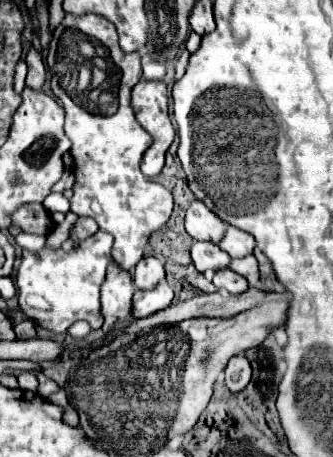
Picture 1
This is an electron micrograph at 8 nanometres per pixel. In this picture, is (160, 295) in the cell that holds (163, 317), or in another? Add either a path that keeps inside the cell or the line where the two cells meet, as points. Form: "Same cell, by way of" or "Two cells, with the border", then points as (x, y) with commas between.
Two cells, with the border (136, 319), (151, 317), (152, 315), (159, 313), (160, 311), (170, 308), (172, 305), (174, 305), (174, 303)

